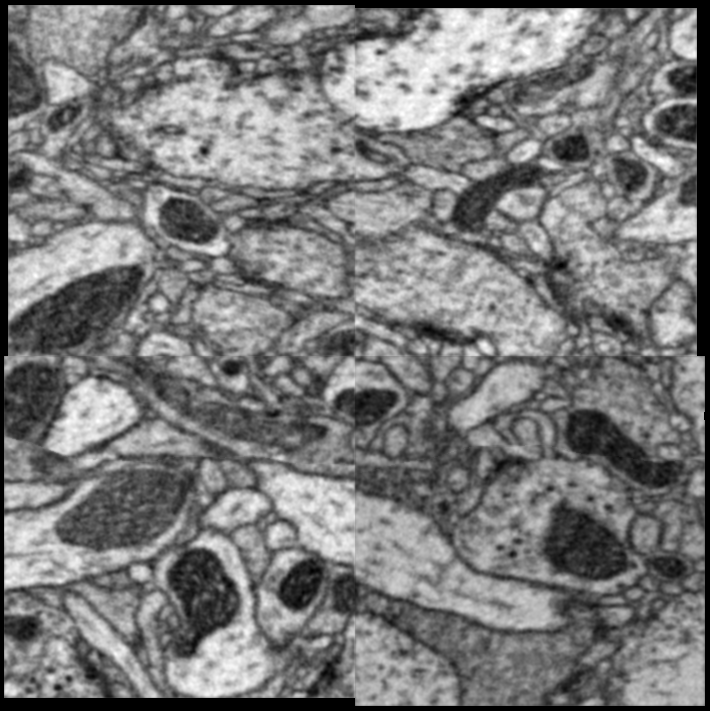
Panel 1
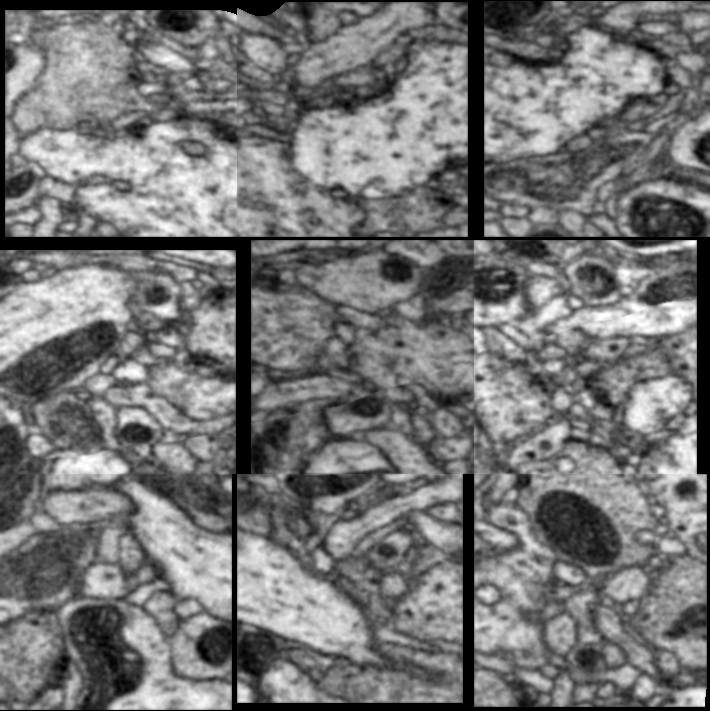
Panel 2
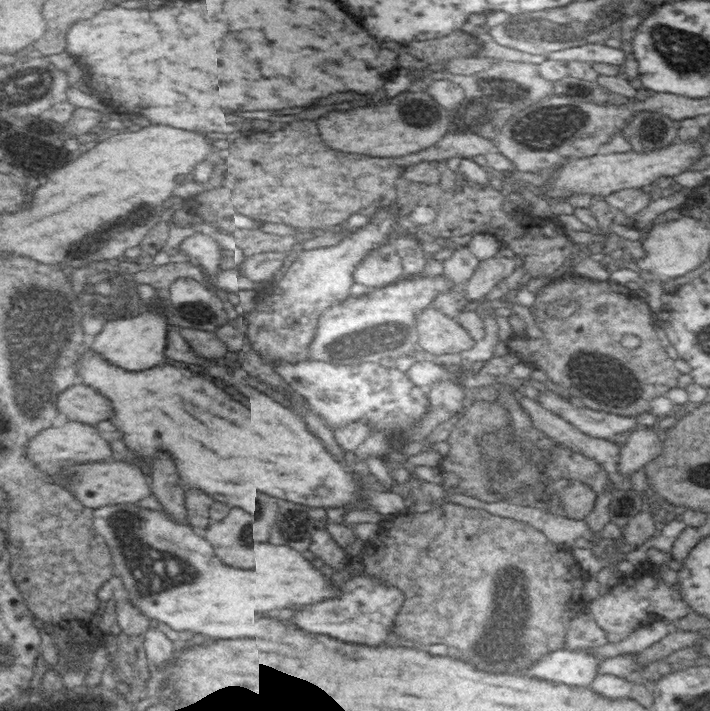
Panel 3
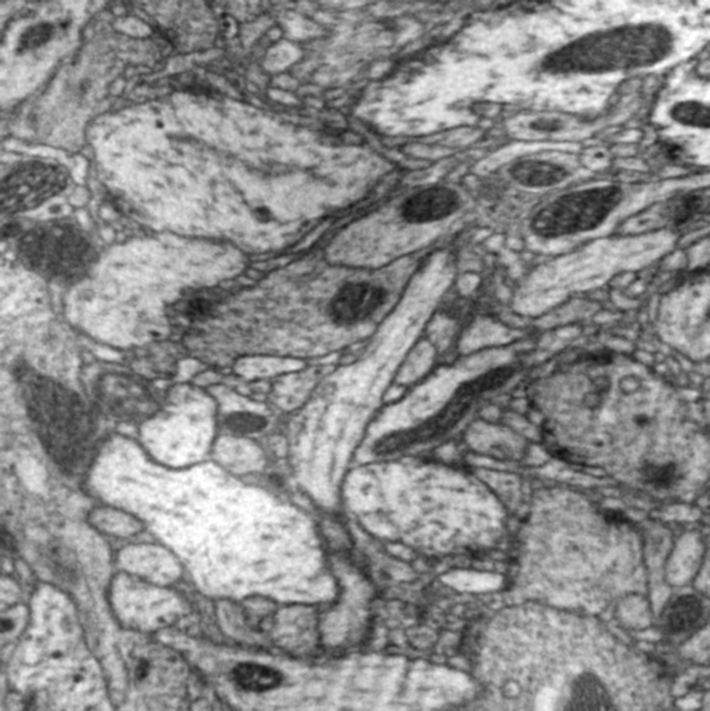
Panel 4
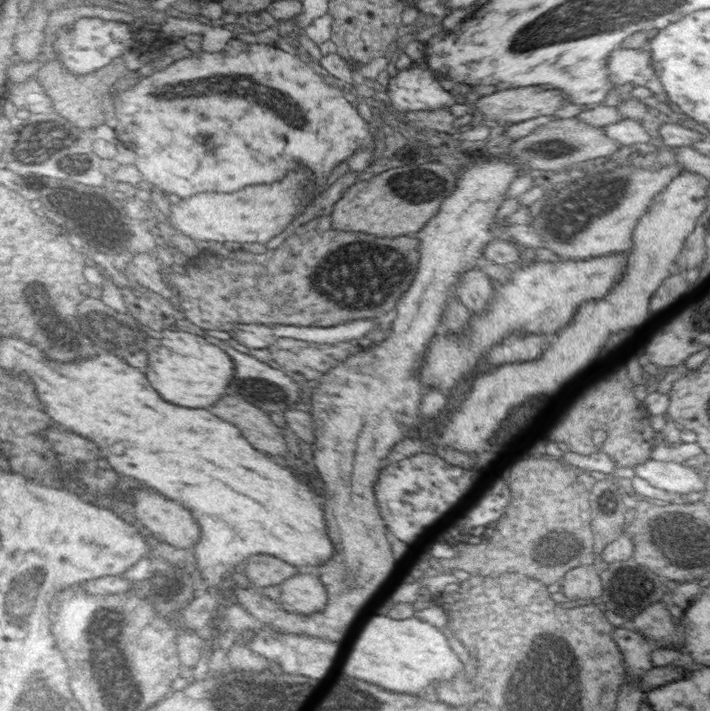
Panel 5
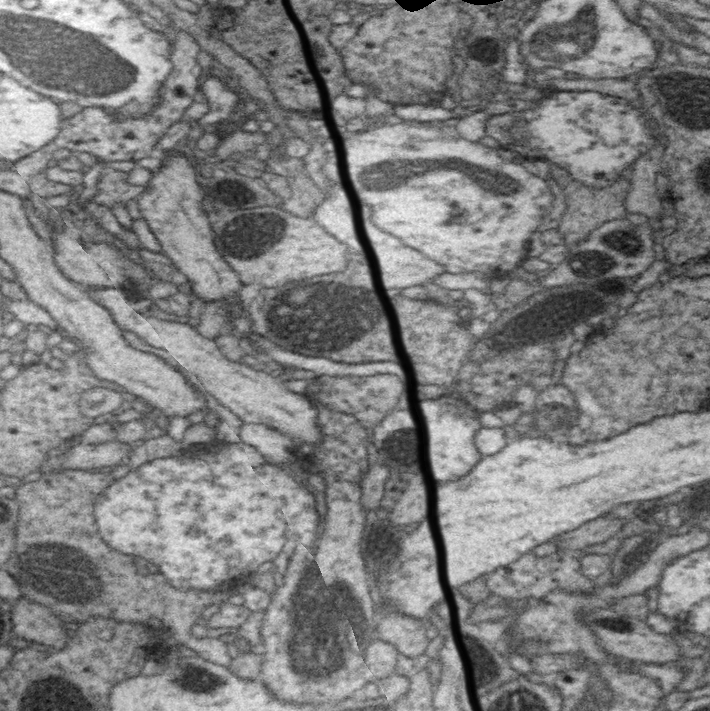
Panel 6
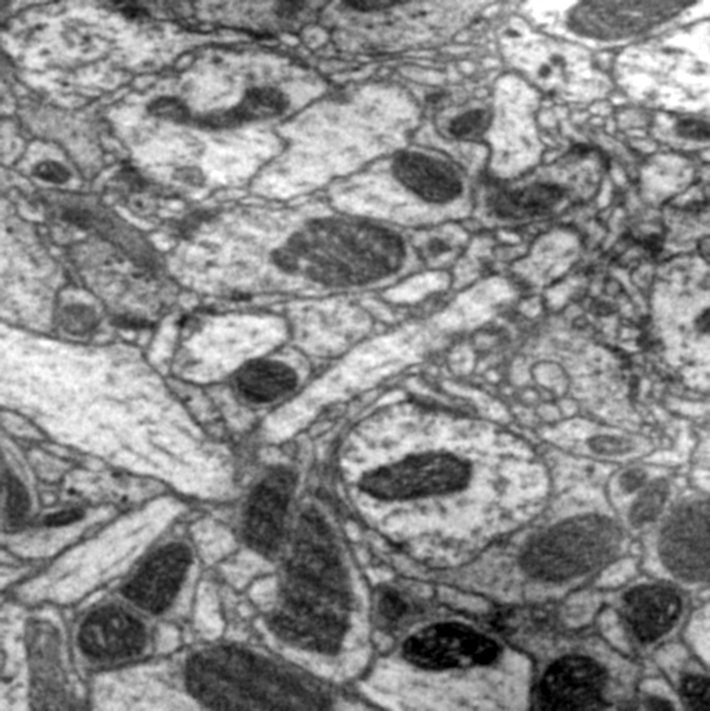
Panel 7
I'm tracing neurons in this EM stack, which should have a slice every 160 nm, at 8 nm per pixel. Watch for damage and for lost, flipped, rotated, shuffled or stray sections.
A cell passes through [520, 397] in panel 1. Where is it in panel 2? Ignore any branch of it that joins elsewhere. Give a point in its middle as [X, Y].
[345, 535]

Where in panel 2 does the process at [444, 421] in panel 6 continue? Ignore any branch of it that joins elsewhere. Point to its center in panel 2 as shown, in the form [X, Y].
[93, 471]

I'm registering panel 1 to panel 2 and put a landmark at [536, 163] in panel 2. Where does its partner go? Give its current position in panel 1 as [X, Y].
[554, 77]

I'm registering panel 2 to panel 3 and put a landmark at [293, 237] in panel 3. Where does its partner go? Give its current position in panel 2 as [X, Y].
[266, 382]

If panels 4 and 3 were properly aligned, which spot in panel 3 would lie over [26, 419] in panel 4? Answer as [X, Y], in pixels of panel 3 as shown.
[3, 303]

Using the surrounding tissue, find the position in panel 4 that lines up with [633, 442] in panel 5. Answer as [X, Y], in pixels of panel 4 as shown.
[688, 462]

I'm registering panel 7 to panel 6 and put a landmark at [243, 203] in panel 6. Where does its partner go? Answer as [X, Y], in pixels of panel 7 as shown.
[436, 144]

